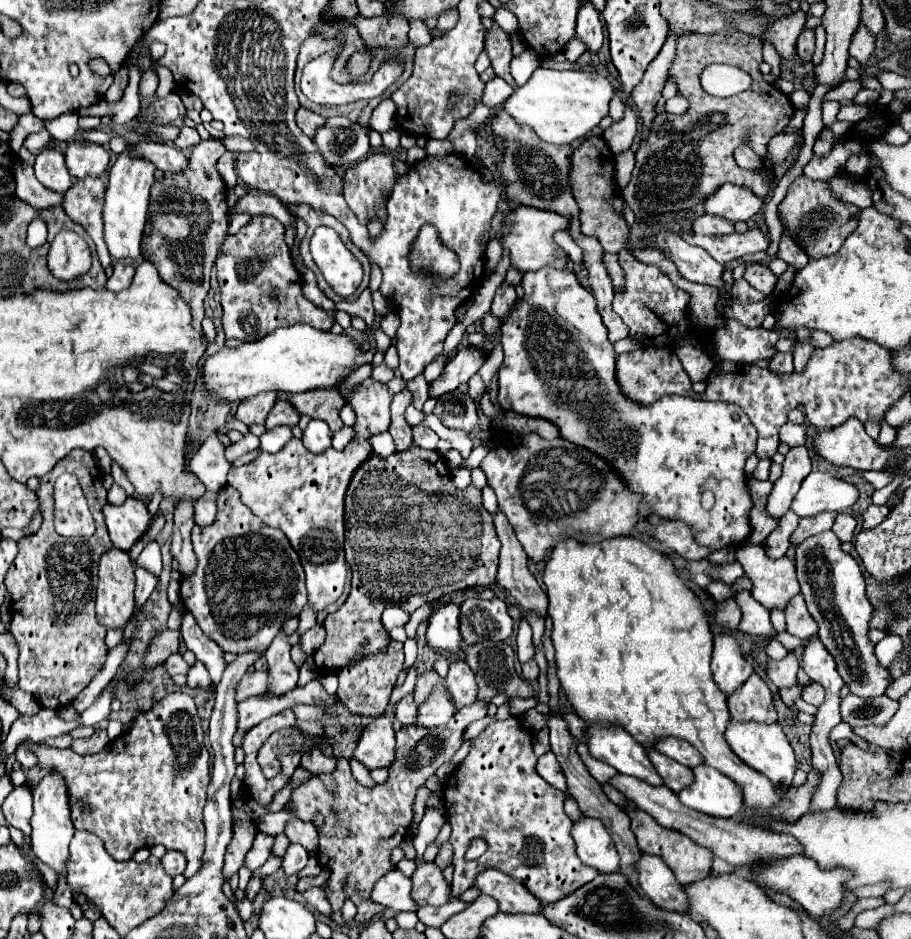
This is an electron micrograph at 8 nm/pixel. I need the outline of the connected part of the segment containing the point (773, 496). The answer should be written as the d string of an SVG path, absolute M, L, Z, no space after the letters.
M806 446L790 448L782 466L784 466L784 472L774 482L774 488L772 488L768 502L766 502L766 514L772 516L776 522L780 522L782 516L790 510L792 498L796 496L804 476L808 476L812 472L808 448Z

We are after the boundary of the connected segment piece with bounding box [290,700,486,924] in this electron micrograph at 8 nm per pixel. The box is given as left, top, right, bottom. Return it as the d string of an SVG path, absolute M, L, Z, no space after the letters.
M474 702L458 710L452 720L438 728L418 728L404 726L396 732L396 758L388 768L388 780L376 784L374 788L362 786L350 772L350 764L346 758L336 758L336 770L332 778L336 782L336 792L330 792L320 778L308 780L292 792L290 806L294 808L298 818L306 818L308 812L322 812L324 824L318 828L320 832L320 850L318 862L328 860L326 866L331 875L328 888L325 890L333 910L341 910L347 898L358 908L356 922L370 922L374 916L384 912L384 906L370 898L374 884L386 872L392 872L396 866L390 860L392 850L406 838L412 818L414 818L414 796L416 788L422 786L428 776L432 776L446 760L450 760L456 750L464 742L464 730L470 722L486 716L486 704Z

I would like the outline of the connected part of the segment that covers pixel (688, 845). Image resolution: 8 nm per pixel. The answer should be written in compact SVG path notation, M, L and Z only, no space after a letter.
M630 808L628 816L632 820L632 832L636 834L638 840L638 848L642 852L656 852L658 856L664 858L664 862L668 864L668 868L674 872L676 880L680 884L690 884L694 880L700 880L702 876L706 876L712 870L712 852L700 844L696 844L692 838L688 838L686 834L672 830L672 828L662 828L650 814L646 814L644 810L638 808Z

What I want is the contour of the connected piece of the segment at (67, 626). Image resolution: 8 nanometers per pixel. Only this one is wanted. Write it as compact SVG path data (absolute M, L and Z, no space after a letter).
M72 450L66 458L62 458L52 472L42 478L42 486L38 490L38 498L42 502L42 512L46 522L42 528L30 536L18 540L18 556L12 562L6 574L6 588L12 594L12 624L10 632L16 638L20 656L18 656L18 672L20 672L20 688L32 694L44 708L62 708L70 704L88 684L90 680L102 670L108 654L106 646L106 628L98 622L94 610L94 588L98 584L98 558L106 548L112 548L106 524L102 514L96 514L96 532L90 538L60 538L54 530L54 522L50 522L50 514L54 512L54 480L62 472L72 472L78 476L80 486L86 494L90 508L102 508L106 504L106 488L100 486L98 478L98 462L92 452Z

